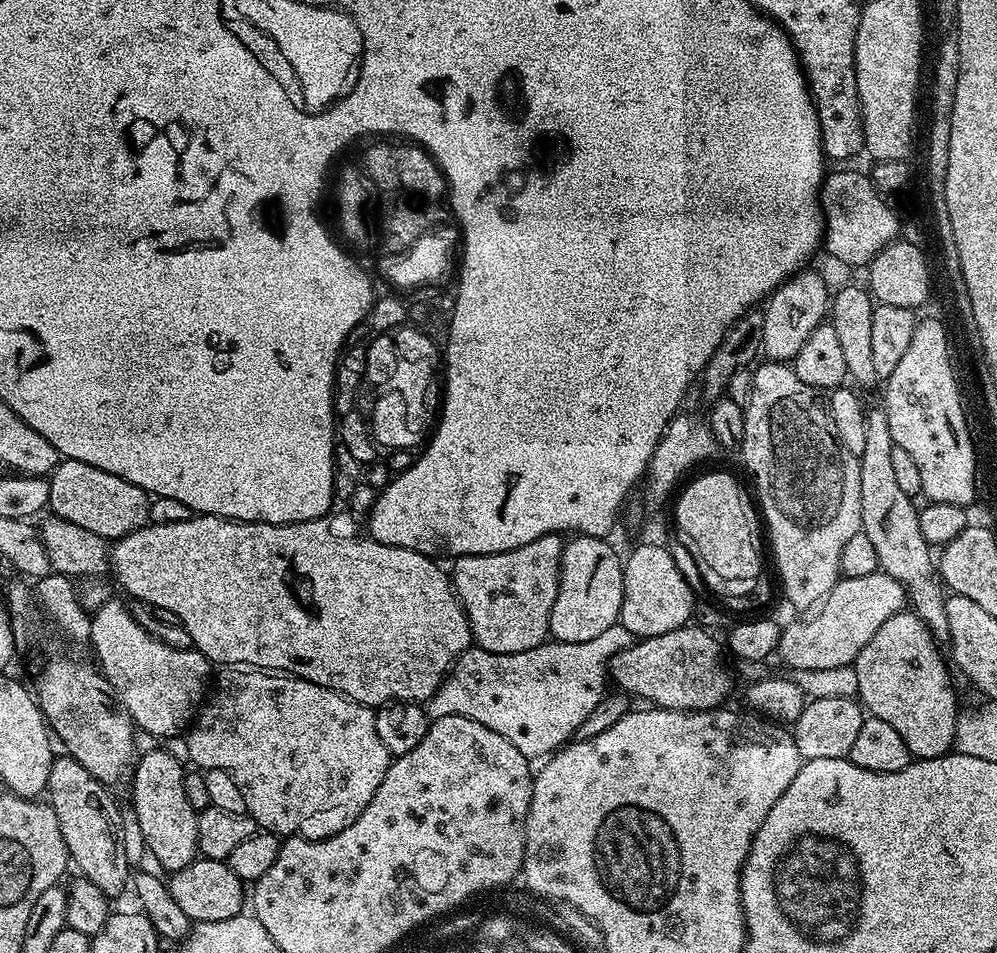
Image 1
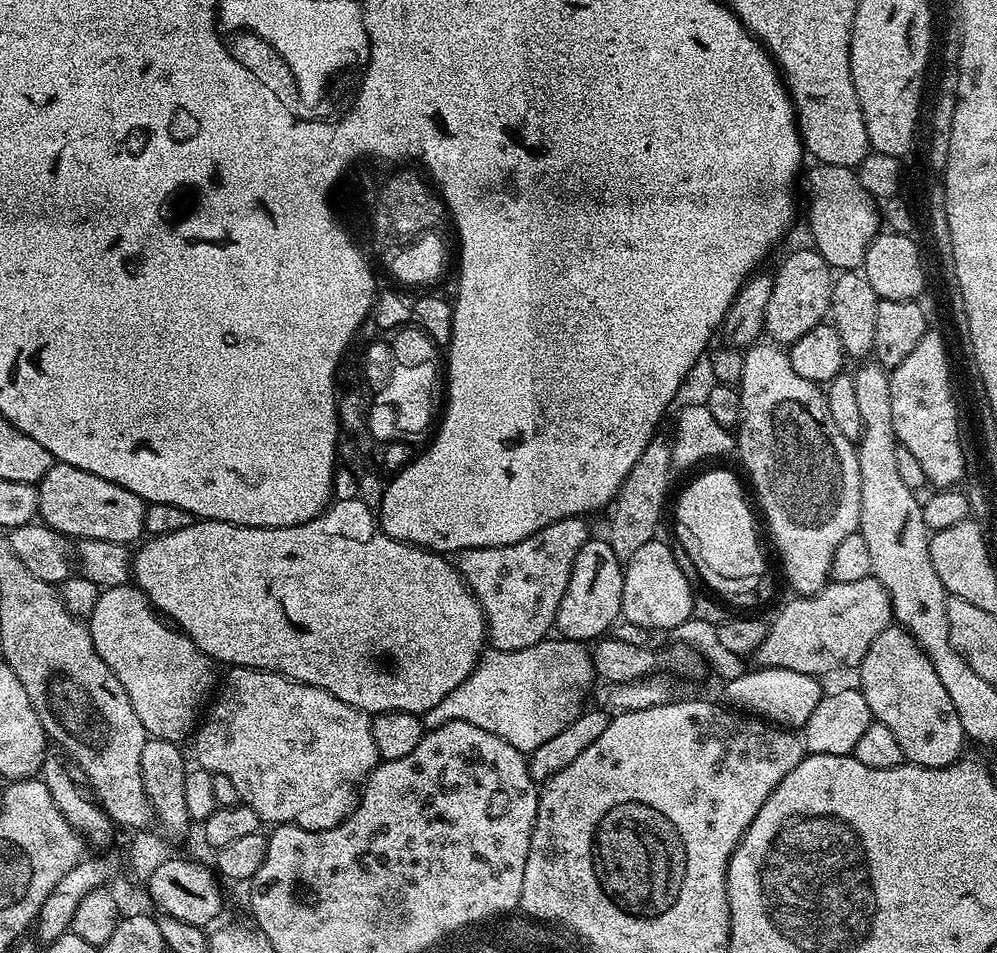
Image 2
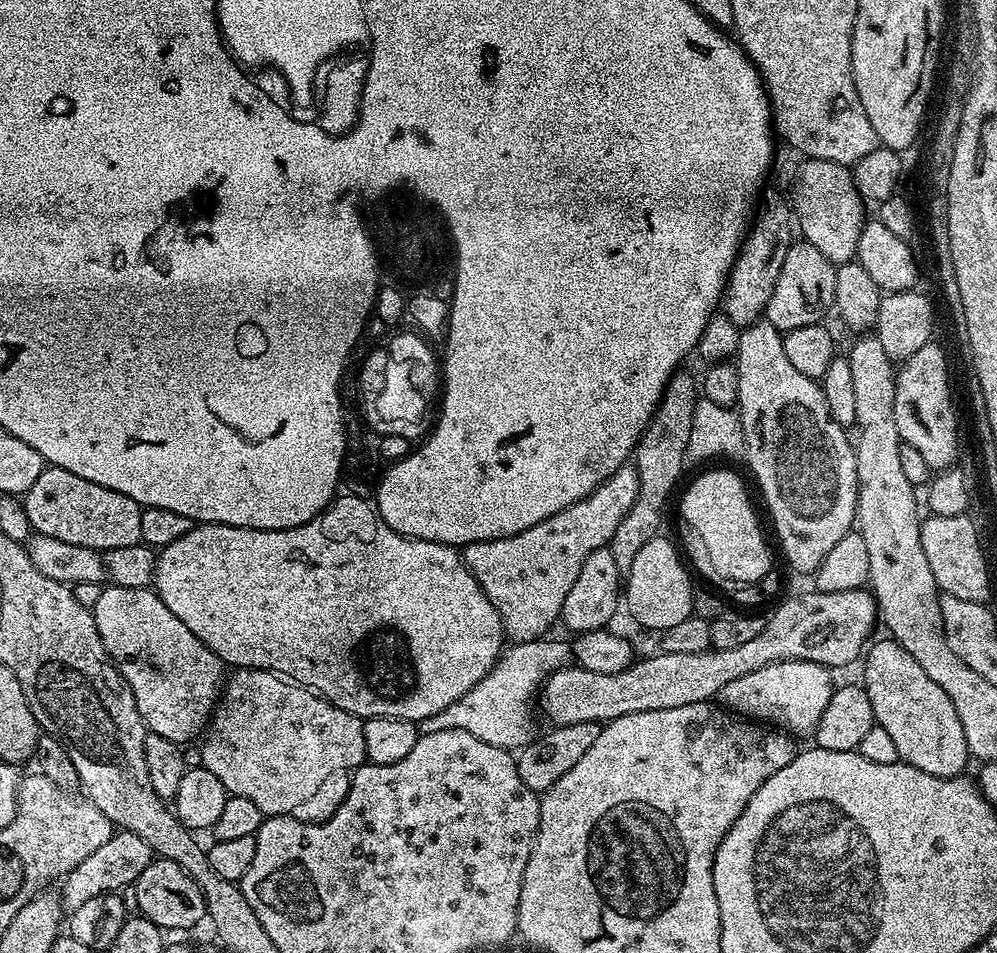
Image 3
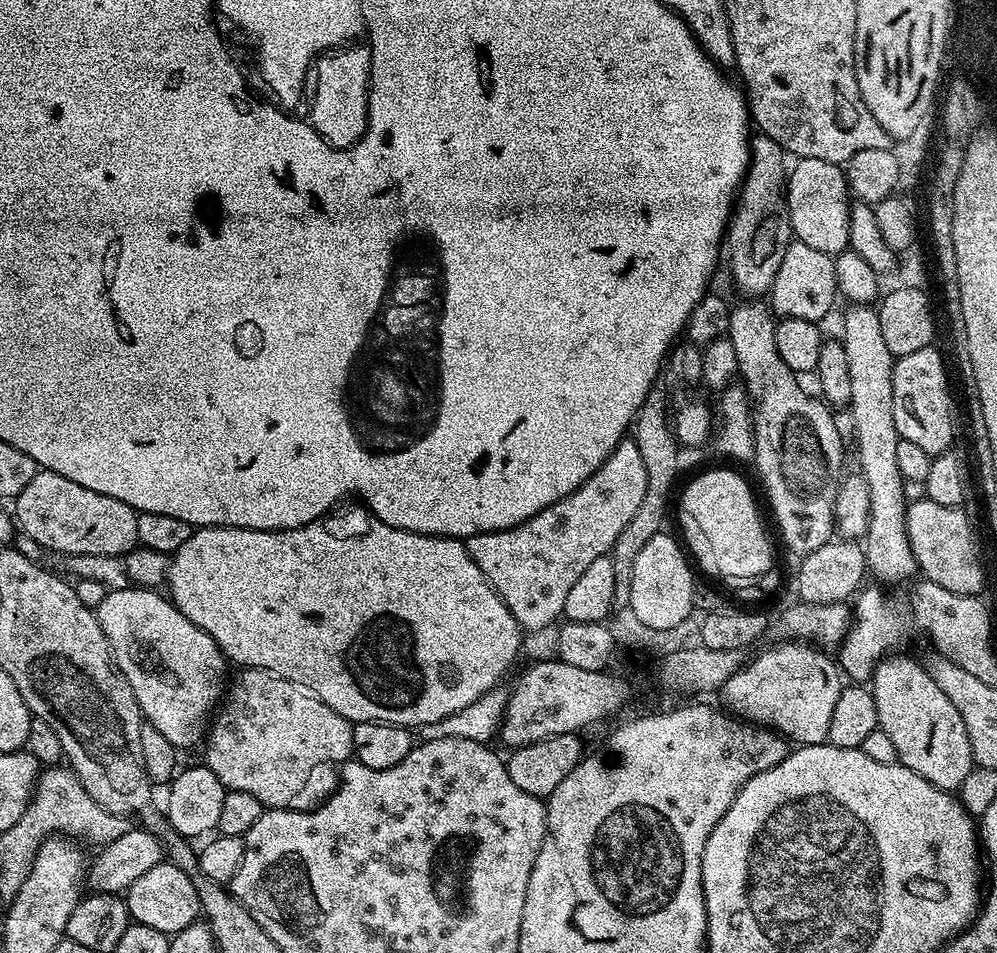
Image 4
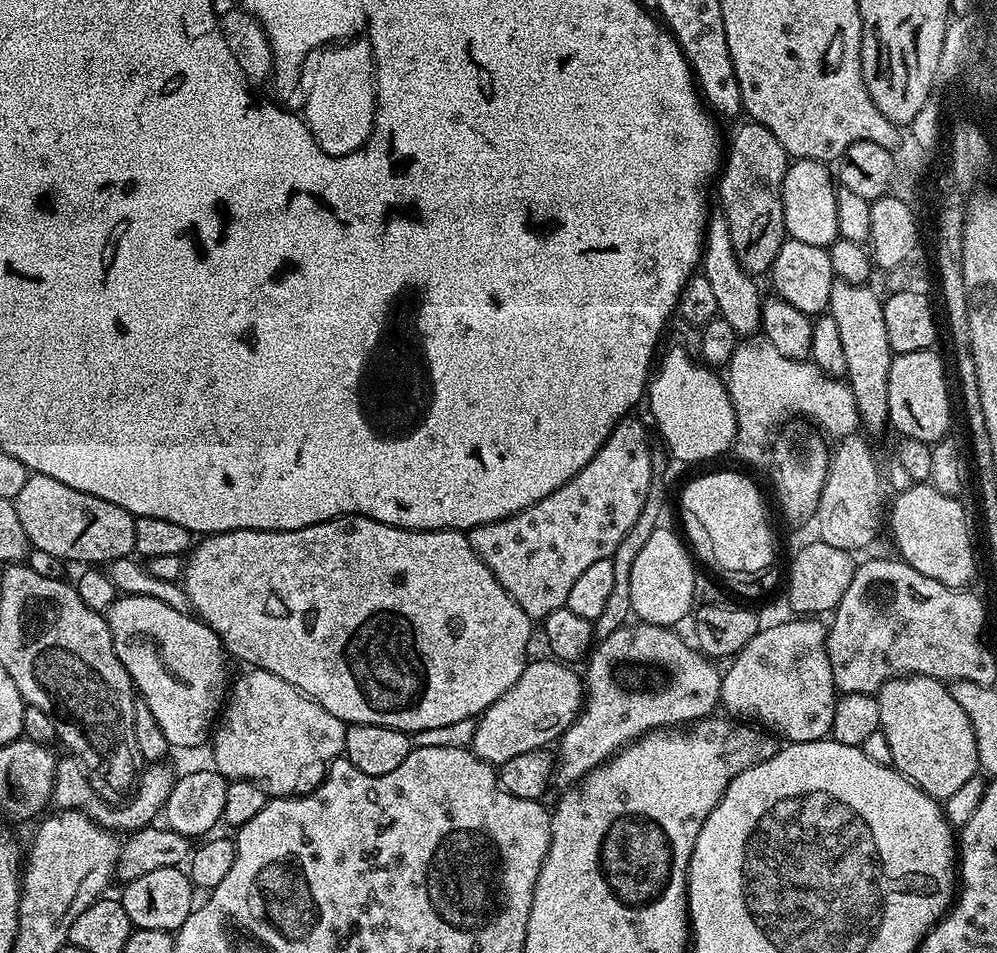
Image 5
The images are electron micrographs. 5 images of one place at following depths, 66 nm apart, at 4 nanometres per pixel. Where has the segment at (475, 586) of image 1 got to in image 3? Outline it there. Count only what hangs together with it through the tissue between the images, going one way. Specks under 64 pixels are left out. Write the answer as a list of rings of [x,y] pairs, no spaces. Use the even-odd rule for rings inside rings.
[[[625,466],[613,475],[604,479],[586,498],[566,506],[566,510],[558,510],[550,518],[530,526],[530,530],[522,530],[522,534],[514,534],[510,538],[497,540],[476,540],[472,544],[463,545],[464,564],[472,571],[478,586],[486,594],[498,612],[504,635],[512,644],[521,644],[538,640],[549,635],[552,623],[560,620],[560,611],[566,602],[566,594],[570,594],[578,573],[582,570],[582,562],[594,554],[594,550],[608,548],[611,538],[622,522],[627,511],[633,506],[638,494],[638,474],[632,466]]]

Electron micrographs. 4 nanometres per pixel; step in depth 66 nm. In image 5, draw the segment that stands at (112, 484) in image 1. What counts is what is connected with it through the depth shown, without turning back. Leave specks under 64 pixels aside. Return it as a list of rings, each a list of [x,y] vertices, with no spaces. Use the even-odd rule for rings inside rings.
[[[31,473],[12,505],[18,510],[18,522],[22,522],[22,530],[26,530],[29,545],[63,562],[77,560],[80,566],[106,566],[112,560],[135,553],[136,517],[131,512],[114,506],[114,502],[106,502],[106,498],[74,490],[74,486],[66,486],[66,482],[58,482],[58,478]]]

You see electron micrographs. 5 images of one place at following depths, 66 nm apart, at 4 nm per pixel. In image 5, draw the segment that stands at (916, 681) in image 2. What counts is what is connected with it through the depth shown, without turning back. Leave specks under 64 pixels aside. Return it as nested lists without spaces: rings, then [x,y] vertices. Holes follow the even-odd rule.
[[[894,676],[876,696],[880,731],[890,742],[891,767],[914,781],[928,796],[948,800],[980,768],[978,746],[966,710],[954,702],[951,691],[933,676]]]

